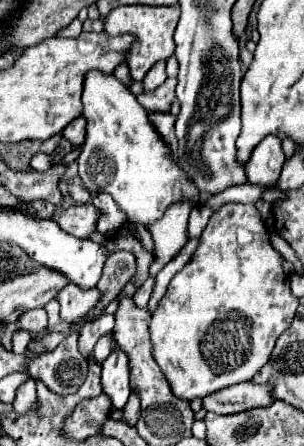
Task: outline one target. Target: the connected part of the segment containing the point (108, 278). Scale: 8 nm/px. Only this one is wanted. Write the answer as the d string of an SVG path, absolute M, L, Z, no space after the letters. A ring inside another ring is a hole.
M115 251L107 257L105 267L103 267L103 275L97 283L103 299L101 299L99 307L89 311L87 317L99 317L101 315L101 311L107 307L107 303L111 299L115 299L121 293L121 289L125 287L125 283L135 275L135 267L137 267L137 261L133 259L133 253Z

